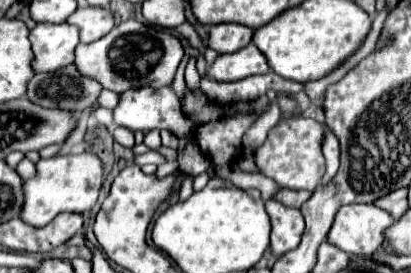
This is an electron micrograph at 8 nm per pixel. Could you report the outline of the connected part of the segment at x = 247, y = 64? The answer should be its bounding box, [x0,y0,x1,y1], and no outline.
[209,43,271,81]

